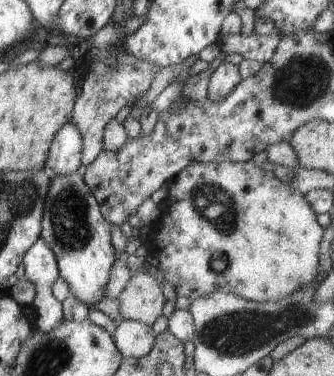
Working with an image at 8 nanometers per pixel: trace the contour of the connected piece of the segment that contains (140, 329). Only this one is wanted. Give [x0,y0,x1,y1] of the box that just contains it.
[112,319,156,359]

